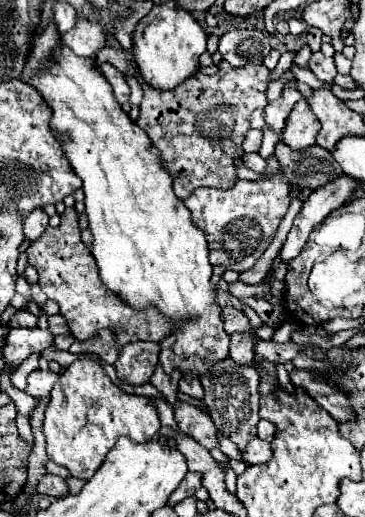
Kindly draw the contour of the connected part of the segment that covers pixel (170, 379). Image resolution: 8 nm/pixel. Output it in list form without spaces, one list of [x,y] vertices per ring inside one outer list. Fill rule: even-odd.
[[[161,367],[155,369],[153,377],[151,377],[151,383],[167,397],[169,403],[177,403],[177,383],[181,379],[181,371],[179,369],[173,369],[171,373],[165,373]]]

